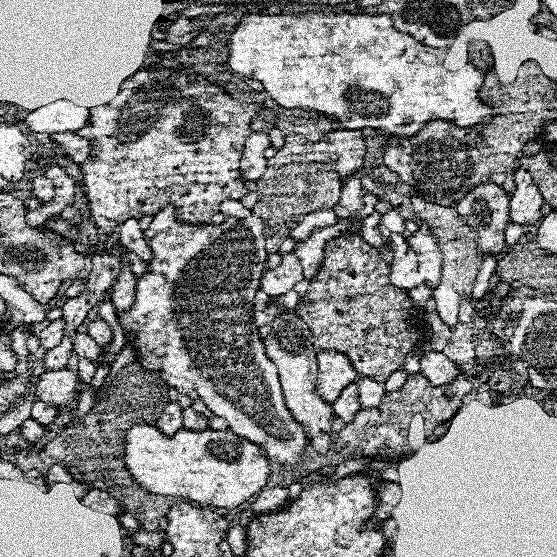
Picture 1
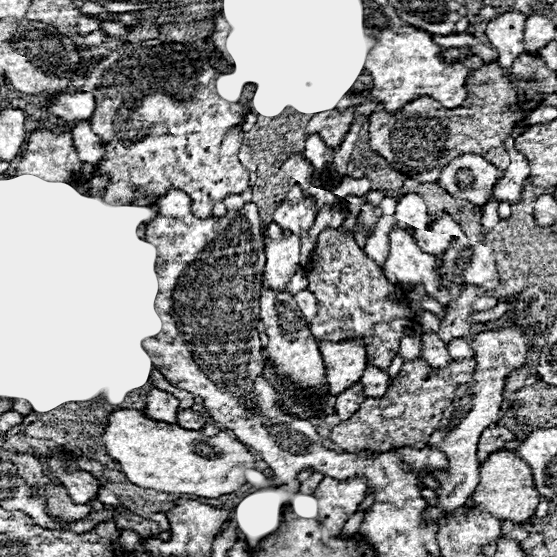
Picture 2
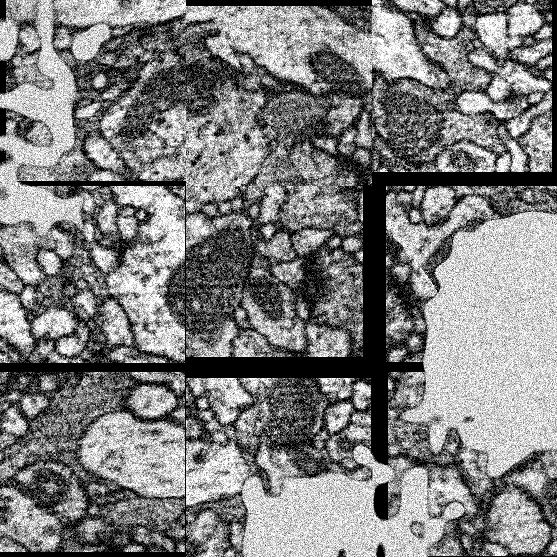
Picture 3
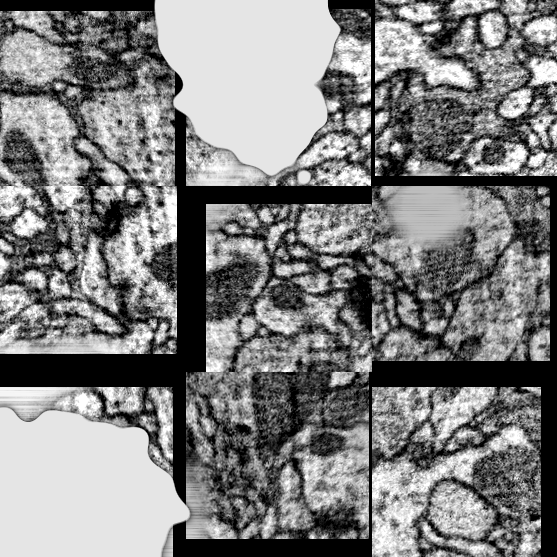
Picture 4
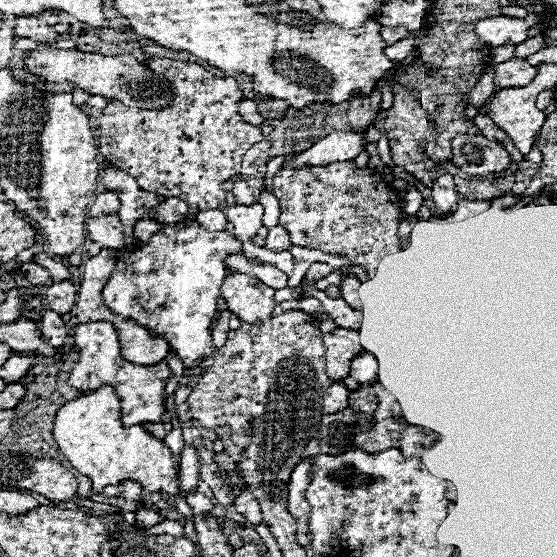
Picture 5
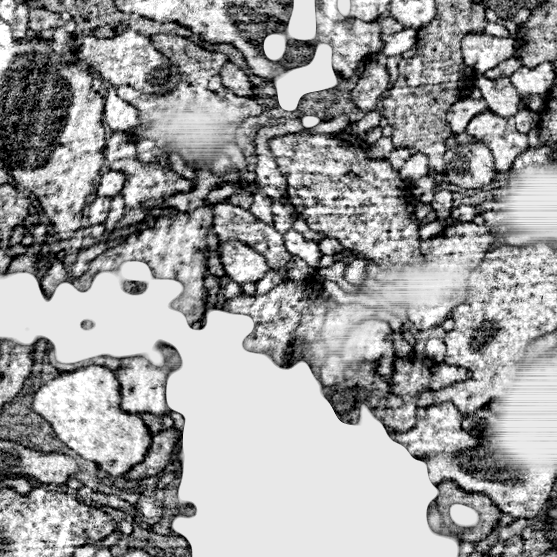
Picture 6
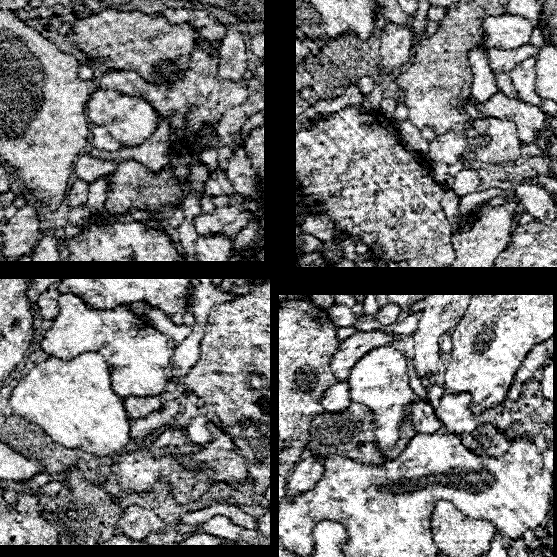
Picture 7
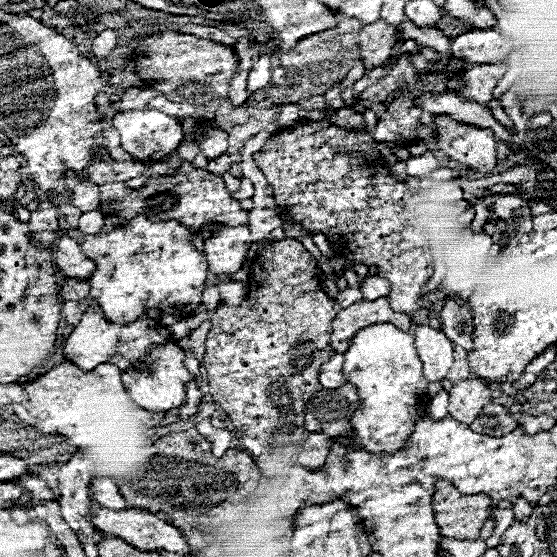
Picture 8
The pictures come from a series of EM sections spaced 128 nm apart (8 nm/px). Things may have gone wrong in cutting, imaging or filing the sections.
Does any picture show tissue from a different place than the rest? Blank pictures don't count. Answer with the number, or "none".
none

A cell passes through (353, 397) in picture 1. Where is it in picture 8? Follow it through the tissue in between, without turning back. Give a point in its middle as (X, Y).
(331, 376)

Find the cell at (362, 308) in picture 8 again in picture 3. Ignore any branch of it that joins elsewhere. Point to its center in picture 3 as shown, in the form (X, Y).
(327, 349)

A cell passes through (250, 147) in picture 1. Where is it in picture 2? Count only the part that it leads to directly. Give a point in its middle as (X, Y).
(232, 143)

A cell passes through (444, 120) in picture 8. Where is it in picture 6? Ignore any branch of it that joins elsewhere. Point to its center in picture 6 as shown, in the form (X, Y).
(469, 166)

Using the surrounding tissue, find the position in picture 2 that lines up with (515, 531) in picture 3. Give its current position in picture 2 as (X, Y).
(497, 502)

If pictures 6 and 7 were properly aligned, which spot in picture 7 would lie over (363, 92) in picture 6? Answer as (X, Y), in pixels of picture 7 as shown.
(381, 71)

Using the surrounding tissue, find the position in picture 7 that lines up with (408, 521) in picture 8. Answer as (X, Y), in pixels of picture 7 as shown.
(402, 540)

